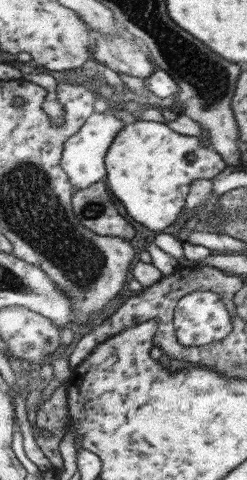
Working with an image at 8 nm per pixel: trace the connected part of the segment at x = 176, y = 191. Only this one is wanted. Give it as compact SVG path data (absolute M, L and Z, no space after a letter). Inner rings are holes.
M134 121L125 124L112 140L108 154L105 155L105 179L108 184L112 184L112 192L124 206L128 217L132 217L138 224L154 233L161 233L162 229L170 226L182 211L190 183L201 178L210 179L226 165L227 162L223 161L220 155L215 155L210 149L198 145L195 132L189 135L179 134L164 123Z

